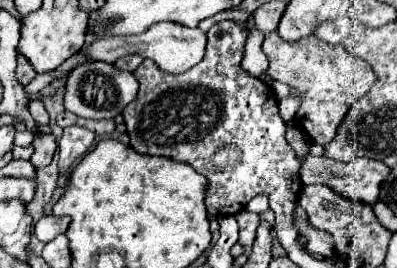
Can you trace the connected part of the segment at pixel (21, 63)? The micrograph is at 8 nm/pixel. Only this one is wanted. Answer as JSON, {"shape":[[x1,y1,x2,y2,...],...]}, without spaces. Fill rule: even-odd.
{"shape":[[18,60,18,66,16,66,16,80,26,86,32,78,36,76,36,72,32,72,32,66,26,62,26,60]]}

